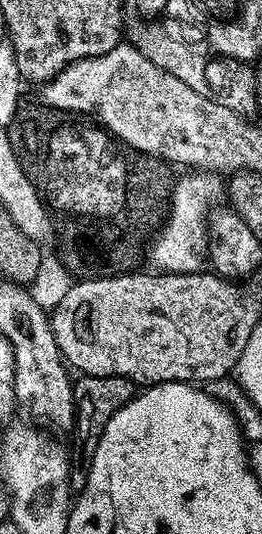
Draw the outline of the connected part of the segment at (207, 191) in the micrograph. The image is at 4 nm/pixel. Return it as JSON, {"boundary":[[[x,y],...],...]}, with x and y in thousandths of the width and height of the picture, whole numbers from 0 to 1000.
{"boundary":[[[714,318],[702,324],[672,345],[664,339],[645,360],[653,399],[637,404],[637,419],[603,421],[607,436],[573,444],[576,466],[561,464],[553,472],[553,481],[580,494],[573,500],[607,513],[756,509],[779,500],[798,479],[805,388],[859,367],[859,337],[840,324],[771,318]]]}

